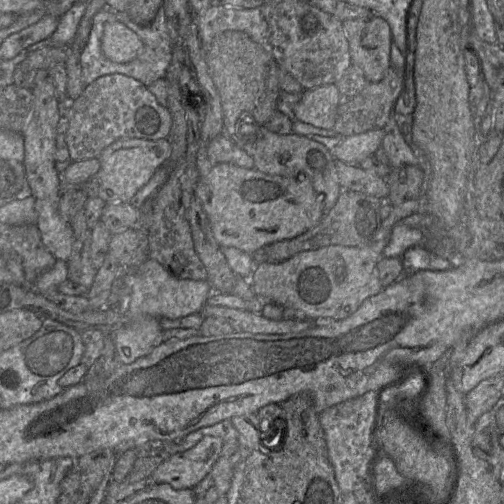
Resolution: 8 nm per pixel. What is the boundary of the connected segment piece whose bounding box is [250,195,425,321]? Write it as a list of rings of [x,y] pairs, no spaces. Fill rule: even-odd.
[[[423,195],[393,206],[389,216],[382,220],[384,239],[366,247],[329,245],[315,250],[302,251],[282,262],[257,262],[250,283],[254,293],[265,302],[272,302],[283,310],[295,312],[297,320],[321,321],[344,319],[352,315],[370,296],[383,289],[376,264],[382,258],[391,229],[413,213],[425,213]]]

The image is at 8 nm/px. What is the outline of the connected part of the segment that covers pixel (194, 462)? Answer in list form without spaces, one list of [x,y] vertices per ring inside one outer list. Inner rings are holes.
[[[216,436],[203,437],[194,447],[169,456],[153,472],[156,483],[168,483],[174,489],[193,489],[212,470],[221,456],[224,441]]]

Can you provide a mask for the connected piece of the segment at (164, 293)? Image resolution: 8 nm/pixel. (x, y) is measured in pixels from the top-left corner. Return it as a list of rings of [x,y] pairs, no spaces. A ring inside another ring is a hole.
[[[147,258],[139,267],[129,272],[133,272],[133,277],[132,294],[129,296],[126,312],[128,322],[110,334],[121,364],[137,361],[164,342],[164,330],[159,324],[159,318],[177,319],[200,313],[214,291],[208,280],[176,278],[151,258]]]

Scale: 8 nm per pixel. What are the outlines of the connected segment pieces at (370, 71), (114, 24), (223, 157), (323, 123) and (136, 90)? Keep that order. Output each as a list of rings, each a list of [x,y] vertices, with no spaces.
[[[375,13],[342,21],[349,45],[351,63],[361,69],[367,80],[379,82],[391,67],[390,47],[392,43],[389,24]]]
[[[109,21],[104,26],[102,52],[111,61],[127,63],[143,51],[140,37],[120,21]]]
[[[222,133],[208,143],[207,154],[212,164],[230,163],[244,168],[254,167],[253,158],[230,137]]]
[[[324,84],[304,89],[301,98],[293,106],[296,119],[324,129],[333,129],[339,104],[339,90],[335,84]]]
[[[108,74],[86,85],[83,93],[65,106],[64,119],[68,123],[66,142],[72,161],[98,158],[111,144],[121,138],[159,140],[169,138],[172,117],[168,107],[159,104],[156,97],[139,80],[124,74]]]

